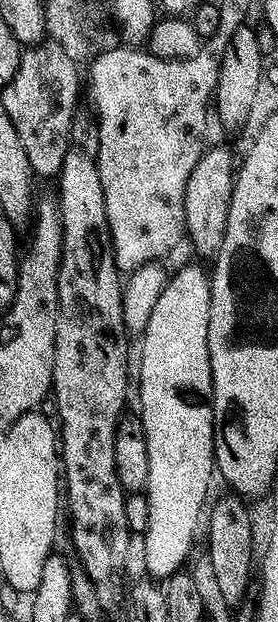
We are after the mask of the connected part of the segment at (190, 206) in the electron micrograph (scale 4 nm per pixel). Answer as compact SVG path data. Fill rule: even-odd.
M224 146L203 149L196 168L192 168L192 176L188 176L188 184L184 188L185 237L192 240L195 255L199 259L213 259L224 244L235 177L236 158L234 162L233 152Z

